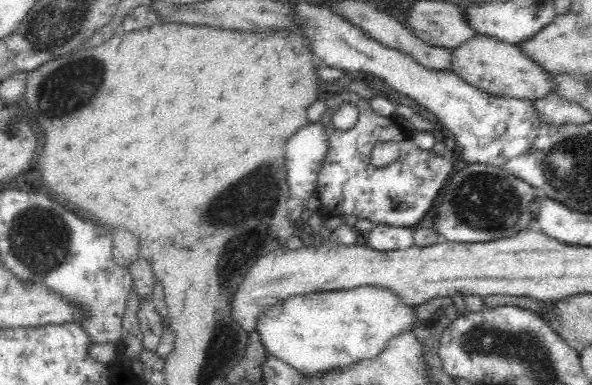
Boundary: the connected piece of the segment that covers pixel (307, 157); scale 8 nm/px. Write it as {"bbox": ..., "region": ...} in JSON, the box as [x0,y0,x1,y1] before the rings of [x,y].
{"bbox":[284,122,326,202],"region":[[[308,122],[288,138],[284,160],[290,197],[298,197],[304,202],[314,193],[326,146],[326,131],[319,122]]]}

